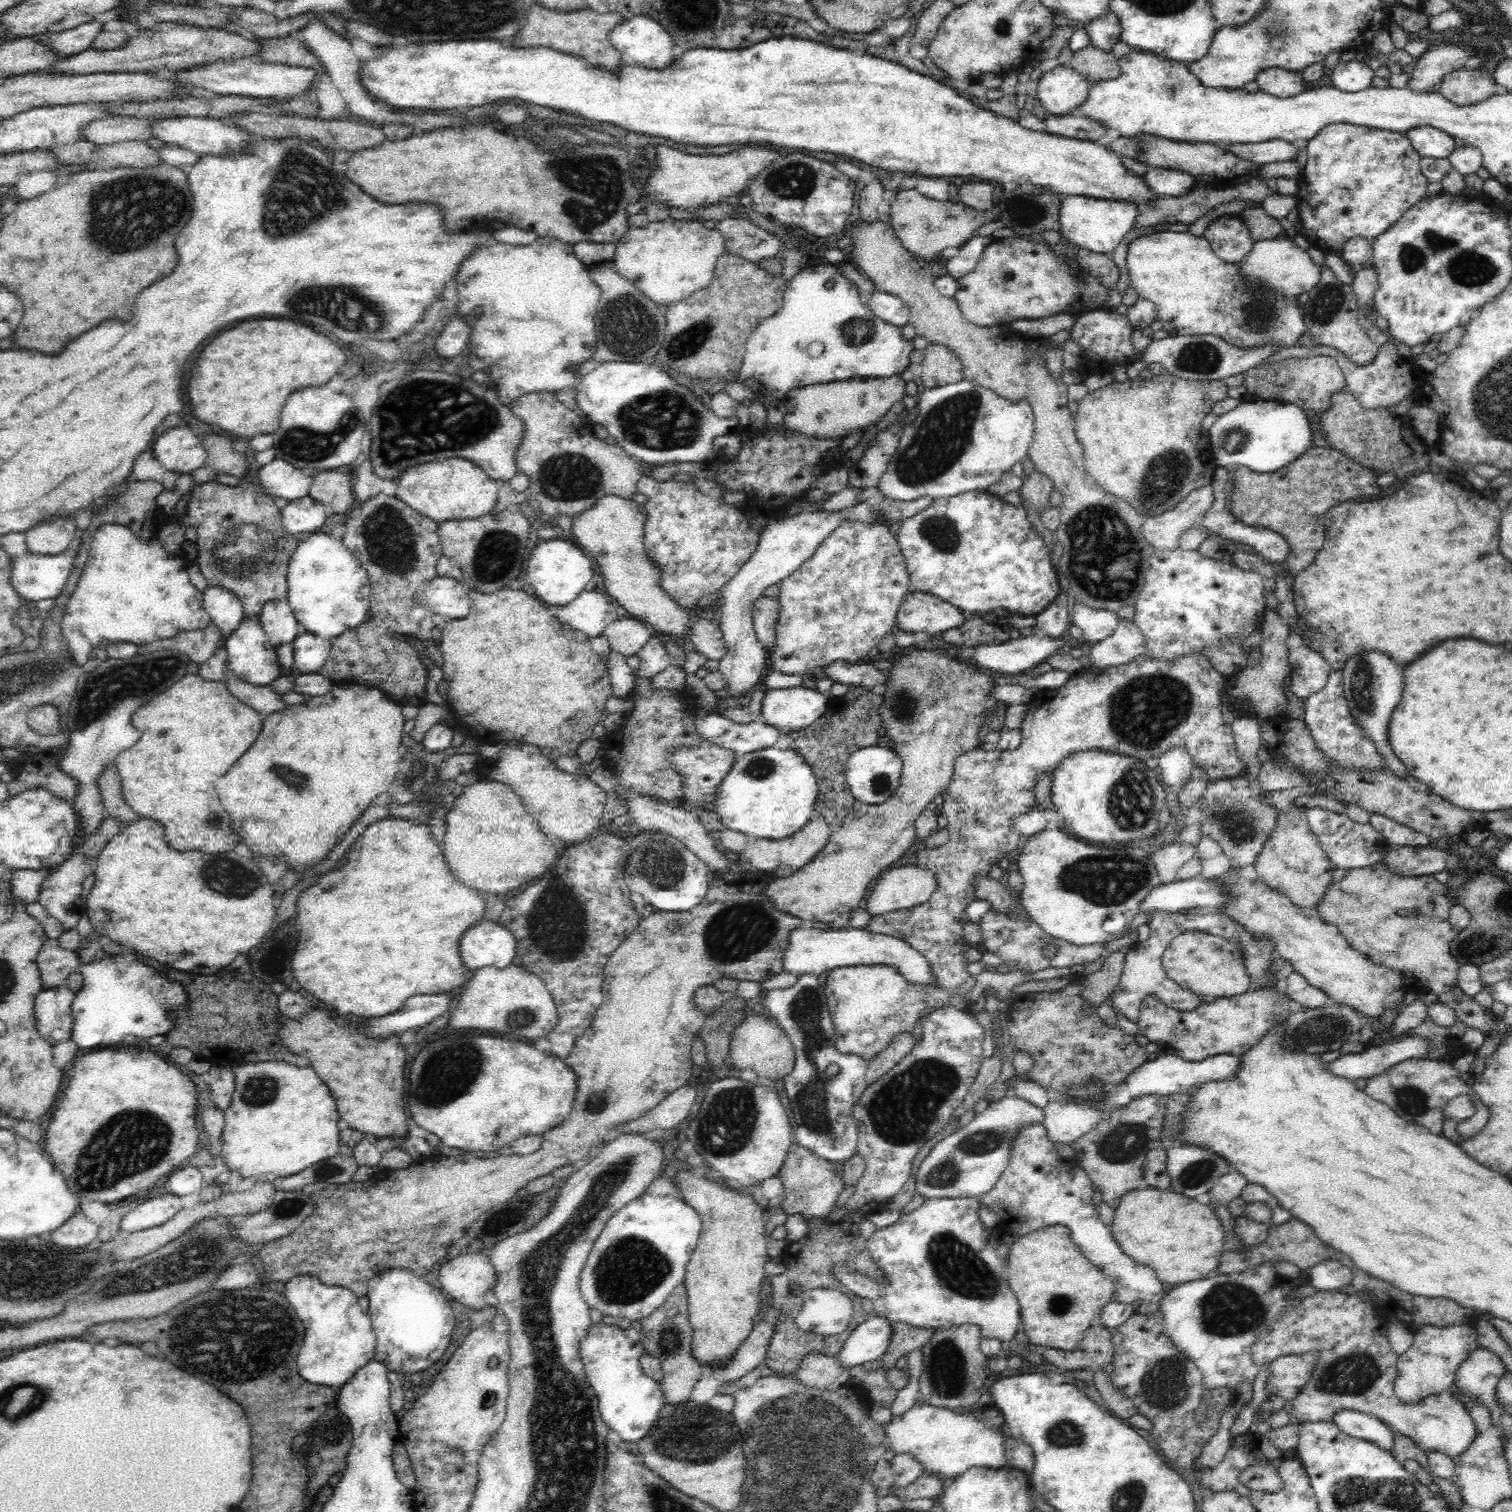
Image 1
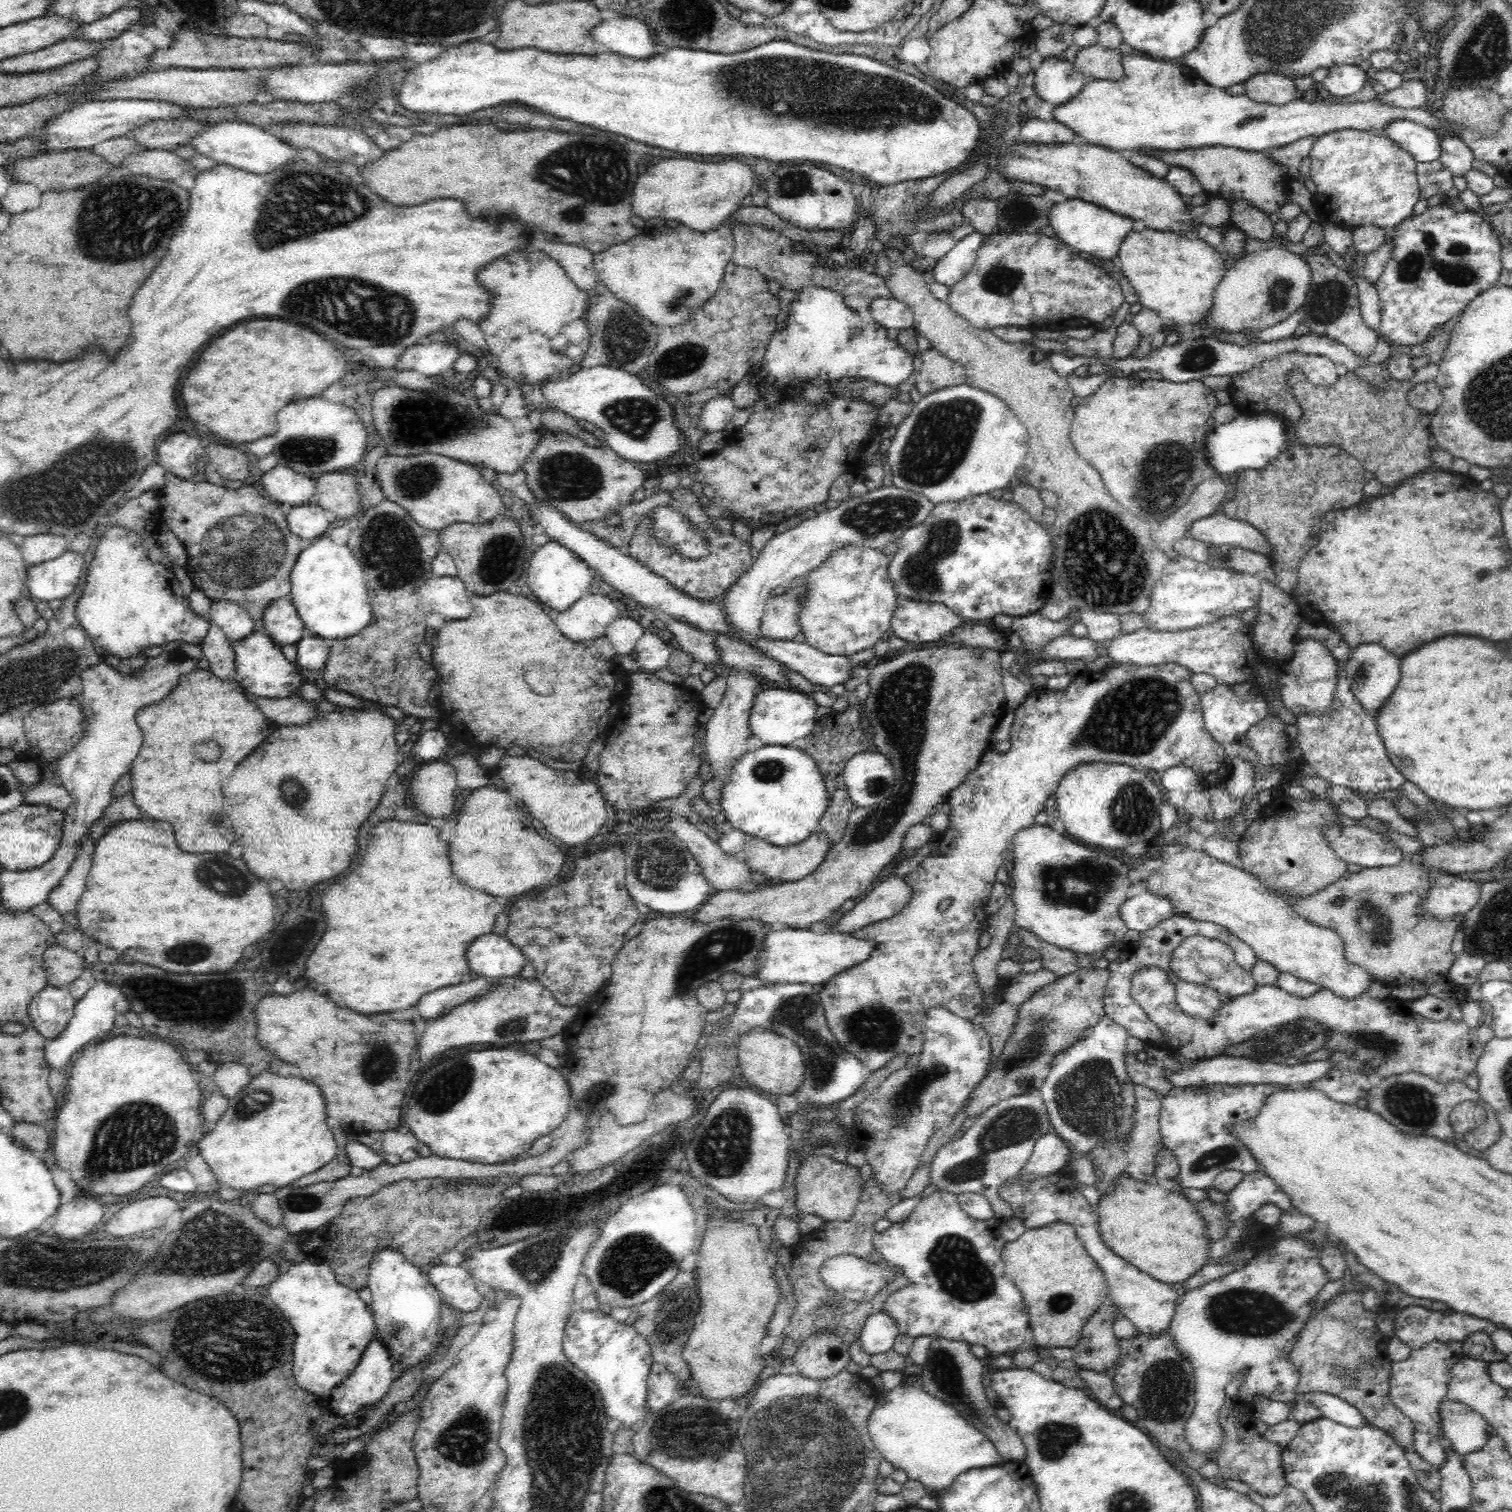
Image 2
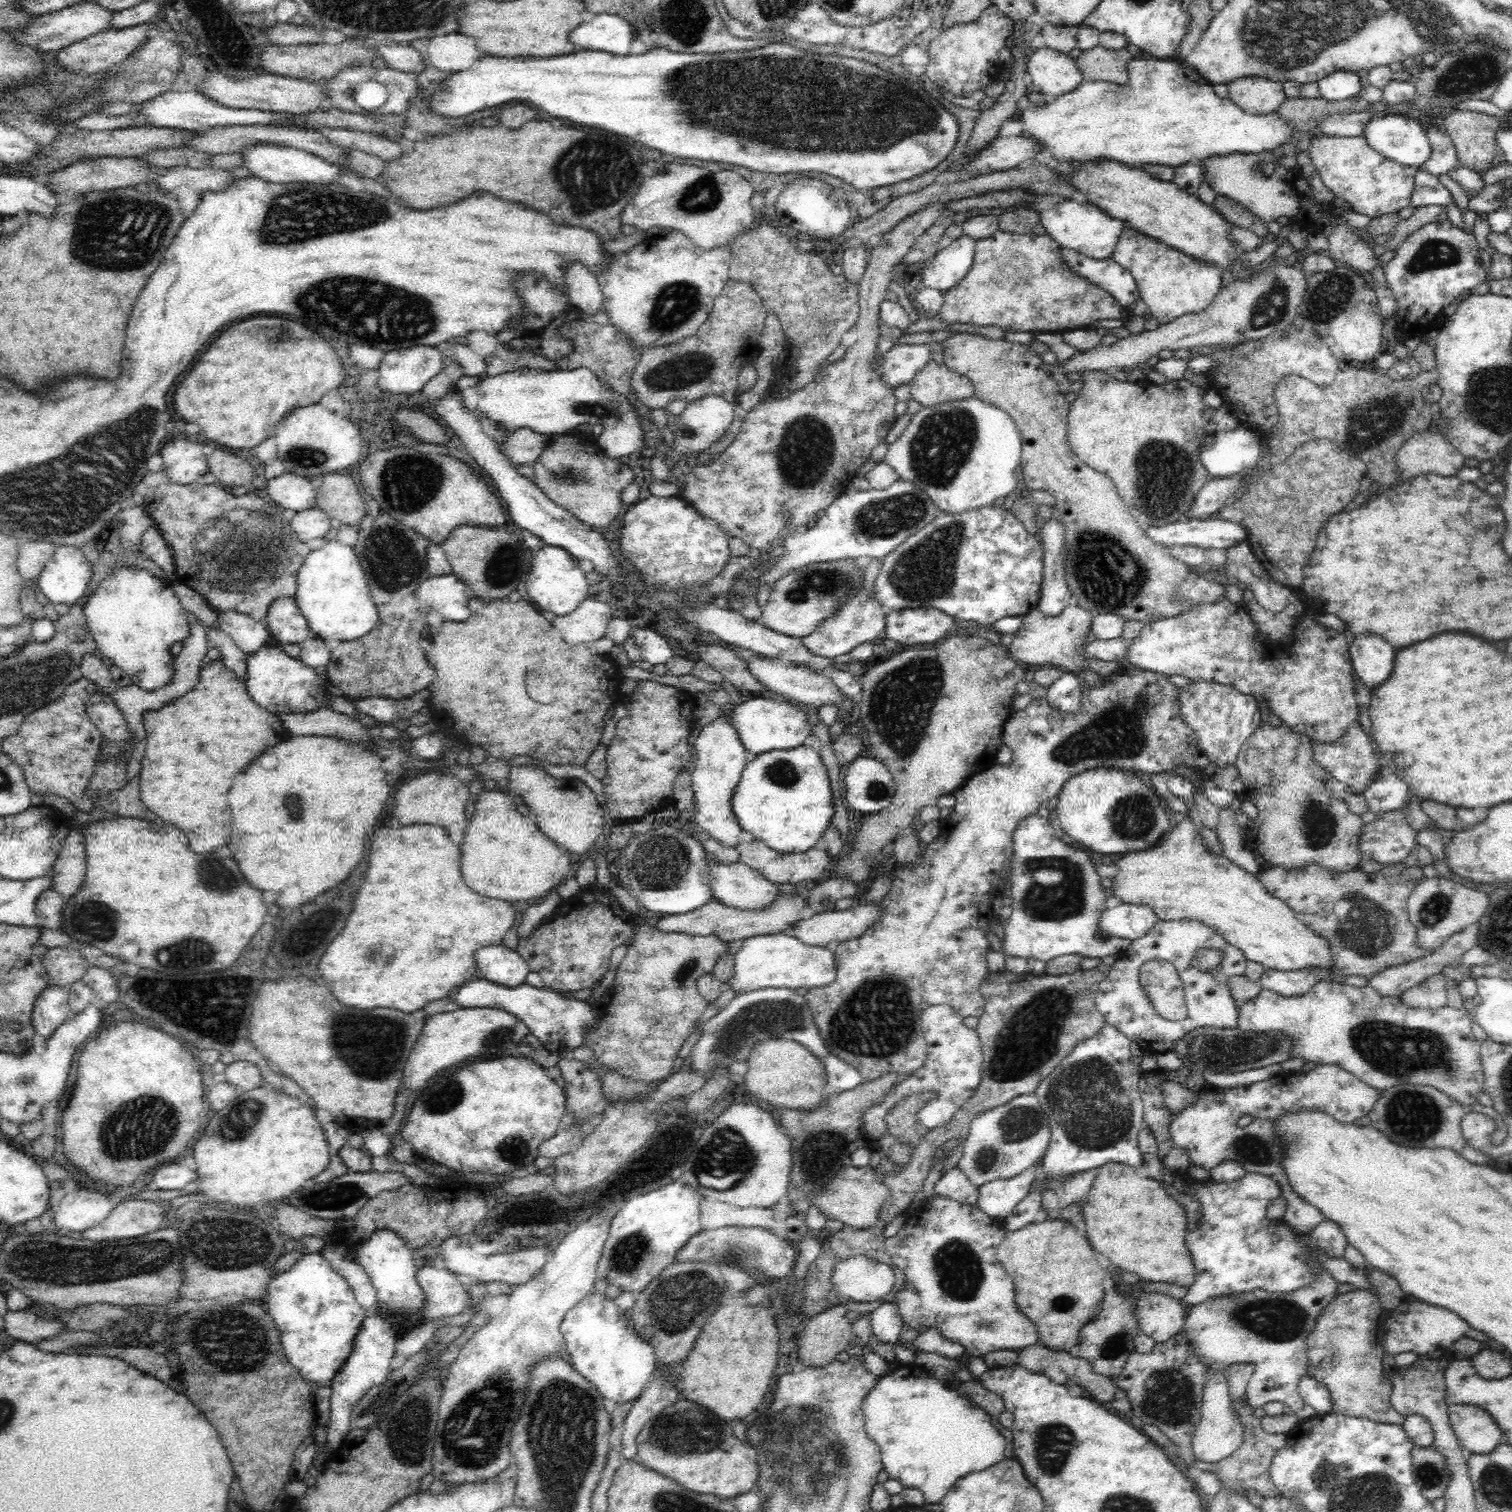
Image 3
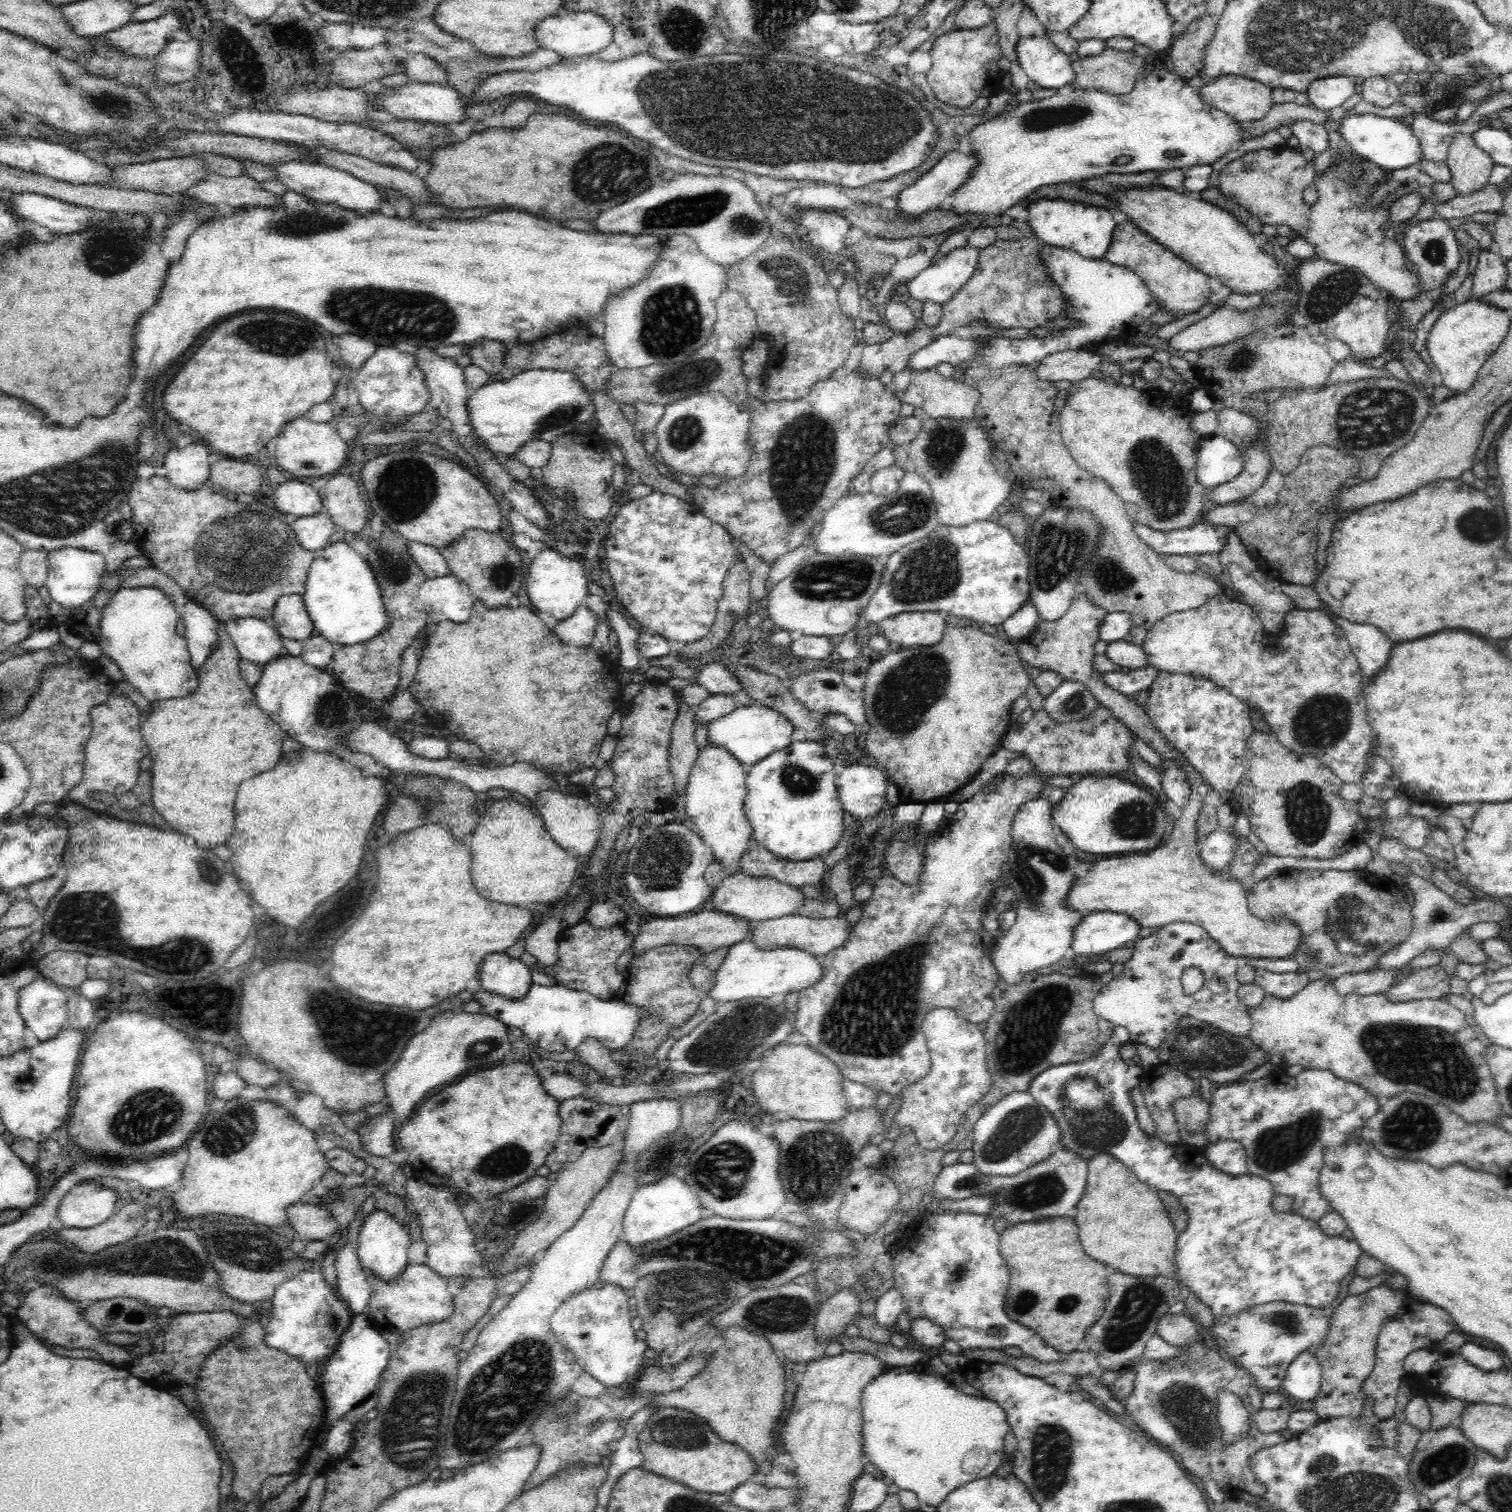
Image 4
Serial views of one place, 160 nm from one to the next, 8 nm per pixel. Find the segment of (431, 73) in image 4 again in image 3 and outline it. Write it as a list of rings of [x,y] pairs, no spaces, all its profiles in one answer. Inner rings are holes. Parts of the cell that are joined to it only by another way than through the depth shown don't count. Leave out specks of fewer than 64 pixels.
[[[376,44],[374,49],[384,57],[387,66],[397,71],[418,74],[425,71],[425,56],[410,44],[398,46],[382,46]]]

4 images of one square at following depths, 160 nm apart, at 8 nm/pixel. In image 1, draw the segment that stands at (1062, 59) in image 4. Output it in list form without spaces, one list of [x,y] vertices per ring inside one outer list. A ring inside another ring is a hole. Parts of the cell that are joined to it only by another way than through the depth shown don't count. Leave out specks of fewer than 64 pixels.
[[[1057,64],[1038,81],[1037,97],[1052,115],[1073,114],[1086,102],[1090,86],[1069,64]]]

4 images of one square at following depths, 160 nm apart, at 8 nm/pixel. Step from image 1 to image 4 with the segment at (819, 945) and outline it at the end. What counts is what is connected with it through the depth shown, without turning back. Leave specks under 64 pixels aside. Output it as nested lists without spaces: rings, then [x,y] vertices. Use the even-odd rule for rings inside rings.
[[[745,939],[729,947],[722,965],[714,971],[716,982],[710,986],[708,992],[701,996],[708,996],[716,1003],[732,1002],[745,998],[772,998],[774,996],[790,996],[804,988],[819,983],[823,976],[820,959],[802,949],[787,948],[787,946],[764,950],[751,940]]]

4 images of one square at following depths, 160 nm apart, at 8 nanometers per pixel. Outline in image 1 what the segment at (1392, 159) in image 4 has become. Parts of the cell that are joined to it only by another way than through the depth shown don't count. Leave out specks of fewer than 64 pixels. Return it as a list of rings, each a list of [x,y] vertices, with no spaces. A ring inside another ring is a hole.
[[[1429,126],[1412,128],[1405,135],[1420,158],[1446,159],[1456,147],[1453,136]]]

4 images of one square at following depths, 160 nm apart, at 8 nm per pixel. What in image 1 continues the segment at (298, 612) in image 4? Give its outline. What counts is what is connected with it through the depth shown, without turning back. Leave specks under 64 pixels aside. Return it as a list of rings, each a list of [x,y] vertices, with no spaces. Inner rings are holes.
[[[287,596],[268,601],[263,606],[257,621],[266,631],[269,642],[276,648],[292,643],[302,631]]]

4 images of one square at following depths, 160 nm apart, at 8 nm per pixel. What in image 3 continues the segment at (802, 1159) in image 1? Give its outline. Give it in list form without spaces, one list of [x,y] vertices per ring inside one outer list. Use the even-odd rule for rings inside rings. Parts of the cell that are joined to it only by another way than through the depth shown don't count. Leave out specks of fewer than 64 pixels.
[[[844,1164],[834,1180],[813,1197],[813,1204],[824,1212],[829,1220],[843,1222],[846,1229],[865,1231],[879,1221],[879,1210],[889,1193],[889,1189],[880,1180],[877,1169],[870,1165],[858,1168],[852,1164]]]

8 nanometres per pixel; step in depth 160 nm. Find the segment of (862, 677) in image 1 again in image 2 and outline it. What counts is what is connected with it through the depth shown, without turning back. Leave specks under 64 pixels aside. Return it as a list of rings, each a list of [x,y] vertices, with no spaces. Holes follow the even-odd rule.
[[[760,634],[758,639],[754,640],[754,646],[760,653],[764,653],[772,657],[775,661],[784,664],[789,670],[793,670],[804,676],[812,684],[822,684],[822,686],[836,686],[836,684],[844,684],[850,678],[850,669],[852,667],[850,659],[842,655],[829,655],[813,646],[810,646],[804,640],[776,640],[766,639]]]

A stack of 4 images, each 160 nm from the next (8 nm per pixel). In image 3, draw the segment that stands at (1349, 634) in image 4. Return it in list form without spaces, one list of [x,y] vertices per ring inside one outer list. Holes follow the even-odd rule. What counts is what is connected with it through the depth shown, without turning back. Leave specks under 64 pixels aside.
[[[1376,634],[1354,636],[1349,653],[1355,676],[1372,690],[1390,676],[1396,656],[1396,650]]]

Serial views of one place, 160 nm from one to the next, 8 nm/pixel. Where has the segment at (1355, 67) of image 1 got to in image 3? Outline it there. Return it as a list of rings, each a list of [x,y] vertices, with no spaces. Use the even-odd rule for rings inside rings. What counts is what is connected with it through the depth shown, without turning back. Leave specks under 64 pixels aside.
[[[1339,70],[1318,80],[1320,97],[1328,102],[1338,102],[1359,95],[1361,81],[1356,73]]]

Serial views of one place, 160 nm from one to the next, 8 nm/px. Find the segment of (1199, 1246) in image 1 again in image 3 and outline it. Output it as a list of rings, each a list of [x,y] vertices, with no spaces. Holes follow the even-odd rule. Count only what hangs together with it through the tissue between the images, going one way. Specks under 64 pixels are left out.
[[[1106,1163],[1095,1170],[1092,1188],[1082,1201],[1086,1238],[1094,1250],[1110,1258],[1120,1272],[1137,1281],[1177,1284],[1190,1288],[1194,1284],[1194,1265],[1186,1245],[1187,1216],[1184,1207],[1164,1190],[1161,1184],[1140,1170],[1120,1163]]]

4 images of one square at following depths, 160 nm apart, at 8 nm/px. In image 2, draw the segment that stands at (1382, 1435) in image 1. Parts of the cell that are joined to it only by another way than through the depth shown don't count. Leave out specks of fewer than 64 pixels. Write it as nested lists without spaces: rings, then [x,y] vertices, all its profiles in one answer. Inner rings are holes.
[[[1322,1392],[1305,1393],[1300,1398],[1311,1401],[1311,1404],[1321,1413],[1321,1417],[1328,1418],[1336,1423],[1345,1424],[1346,1426],[1367,1424],[1354,1406],[1332,1394]]]

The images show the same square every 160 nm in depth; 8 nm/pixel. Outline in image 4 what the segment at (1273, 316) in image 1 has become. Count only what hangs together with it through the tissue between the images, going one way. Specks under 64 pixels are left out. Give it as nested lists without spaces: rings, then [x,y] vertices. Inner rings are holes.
[[[1130,220],[1117,224],[1114,228],[1110,246],[1103,258],[1116,266],[1125,266],[1140,276],[1153,294],[1154,302],[1170,314],[1178,316],[1194,312],[1211,295],[1210,277],[1207,273],[1192,268],[1187,261],[1176,256],[1176,253],[1162,246],[1146,232],[1140,231]]]

